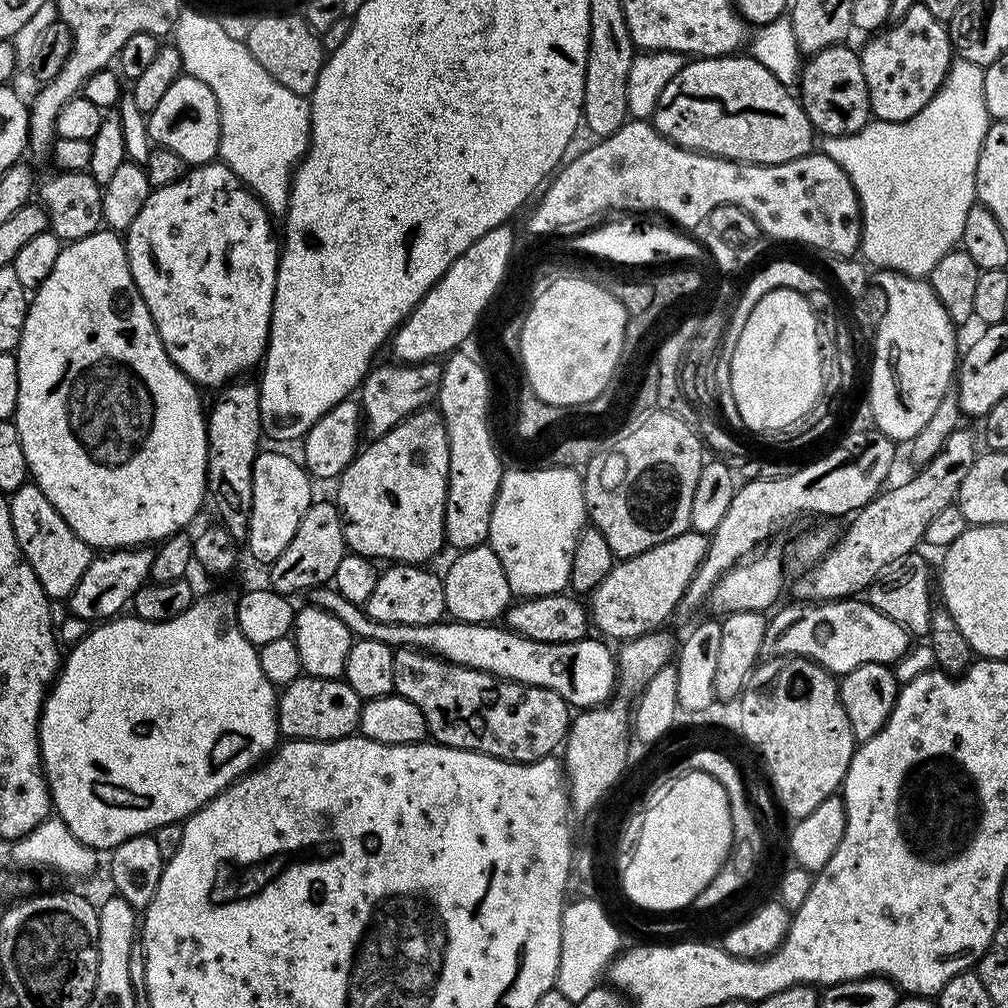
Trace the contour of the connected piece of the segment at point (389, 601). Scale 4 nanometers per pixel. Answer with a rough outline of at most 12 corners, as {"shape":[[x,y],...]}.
{"shape":[[389,563],[362,605],[374,622],[438,624],[444,582],[431,567]]}

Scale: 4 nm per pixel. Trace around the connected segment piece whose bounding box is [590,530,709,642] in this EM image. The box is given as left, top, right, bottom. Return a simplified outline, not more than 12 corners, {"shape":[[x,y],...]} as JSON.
{"shape":[[689,530],[613,564],[590,620],[616,642],[655,632],[709,537]]}

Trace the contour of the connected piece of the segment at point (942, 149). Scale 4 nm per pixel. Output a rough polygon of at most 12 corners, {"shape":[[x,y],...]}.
{"shape":[[953,59],[906,122],[823,137],[873,269],[960,244],[990,117]]}

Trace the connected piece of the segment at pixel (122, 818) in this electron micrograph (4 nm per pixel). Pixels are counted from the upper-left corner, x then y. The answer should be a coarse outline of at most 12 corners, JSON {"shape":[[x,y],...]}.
{"shape":[[236,600],[97,623],[42,717],[55,815],[113,850],[277,747]]}

